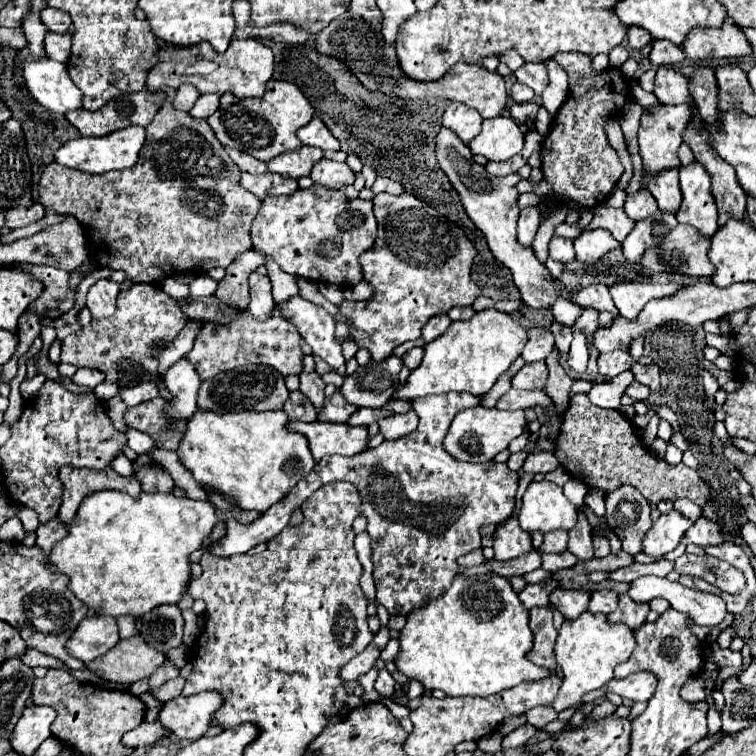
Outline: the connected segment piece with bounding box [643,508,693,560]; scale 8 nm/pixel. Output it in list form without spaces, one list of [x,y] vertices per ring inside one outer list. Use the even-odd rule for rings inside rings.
[[[679,510],[661,514],[657,522],[647,530],[643,538],[643,552],[653,558],[663,558],[667,552],[675,550],[683,534],[693,526],[693,520],[685,518]]]

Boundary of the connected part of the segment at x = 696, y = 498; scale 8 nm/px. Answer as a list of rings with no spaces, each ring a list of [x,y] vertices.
[[[575,394],[569,408],[563,414],[561,432],[555,440],[555,456],[561,466],[575,478],[583,480],[587,486],[599,488],[601,492],[611,492],[623,484],[635,486],[651,504],[659,500],[689,498],[699,506],[705,506],[709,498],[709,488],[699,474],[683,464],[671,466],[665,460],[657,460],[641,442],[633,424],[623,418],[617,410],[607,410],[593,406],[587,394]]]

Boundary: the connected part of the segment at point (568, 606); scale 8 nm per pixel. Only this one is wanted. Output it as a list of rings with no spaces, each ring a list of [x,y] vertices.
[[[555,588],[551,592],[551,602],[557,606],[557,610],[565,618],[577,618],[587,610],[589,604],[589,594],[585,590],[565,590],[565,588]]]

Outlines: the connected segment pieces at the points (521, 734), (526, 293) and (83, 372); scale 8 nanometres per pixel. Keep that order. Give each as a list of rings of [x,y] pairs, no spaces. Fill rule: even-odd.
[[[525,724],[513,732],[509,732],[505,738],[503,738],[503,748],[517,748],[517,746],[523,746],[531,736],[535,734],[535,726],[531,724]]]
[[[441,128],[439,138],[437,138],[437,160],[439,160],[439,166],[443,168],[443,172],[453,182],[455,190],[459,192],[467,216],[485,234],[489,250],[493,252],[493,256],[499,262],[503,262],[503,266],[507,266],[511,270],[513,282],[521,294],[523,304],[527,304],[529,308],[551,308],[553,302],[561,296],[561,298],[565,298],[577,306],[595,308],[599,312],[611,312],[613,318],[617,318],[619,312],[613,306],[613,300],[609,298],[609,288],[605,284],[593,284],[593,286],[581,288],[571,296],[571,292],[565,288],[565,284],[561,284],[561,280],[553,278],[553,274],[547,270],[547,266],[543,262],[539,262],[533,248],[525,248],[517,242],[517,218],[519,218],[517,184],[521,180],[519,174],[509,174],[505,178],[497,178],[497,176],[487,174],[485,166],[473,162],[471,150],[465,144],[461,144],[459,138],[455,138],[455,134],[447,128]]]
[[[79,368],[73,376],[73,382],[75,384],[81,384],[81,386],[87,386],[87,388],[95,388],[97,384],[101,384],[105,380],[105,374],[101,374],[99,370],[91,370],[91,368]]]

